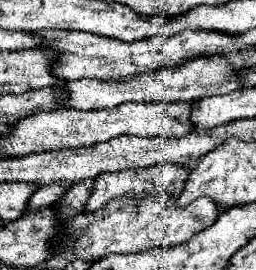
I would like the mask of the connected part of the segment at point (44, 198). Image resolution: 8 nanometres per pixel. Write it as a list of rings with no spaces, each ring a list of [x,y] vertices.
[[[57,183],[40,187],[40,194],[34,194],[34,196],[30,198],[30,204],[28,204],[26,214],[28,214],[30,210],[38,210],[38,208],[42,208],[42,206],[52,206],[52,204],[56,204],[56,200],[62,198],[62,194],[66,194],[66,190],[68,190],[66,186]]]

